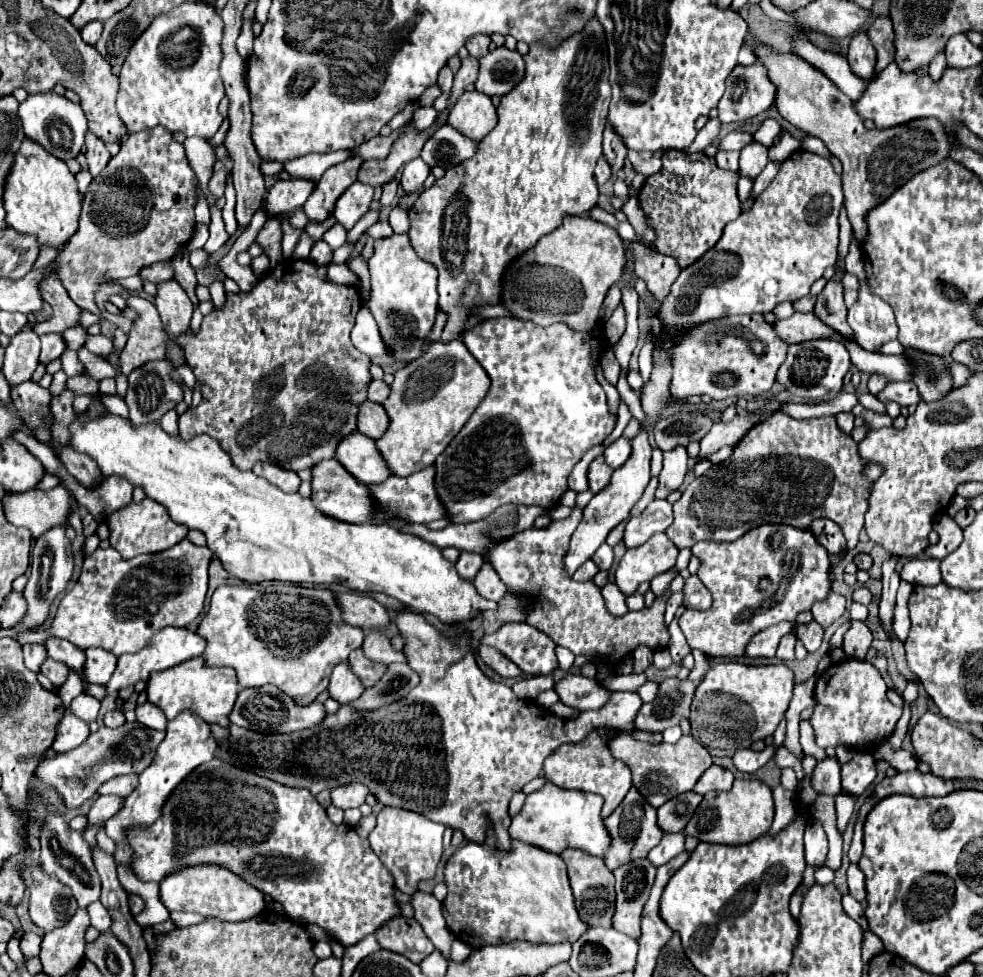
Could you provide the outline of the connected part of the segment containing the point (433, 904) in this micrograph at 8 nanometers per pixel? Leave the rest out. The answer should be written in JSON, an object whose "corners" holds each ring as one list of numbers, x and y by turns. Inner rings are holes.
{"corners":[[416,890,410,896,410,904,414,908,414,920,424,928,426,936,434,942,436,950,440,950,448,958,450,956,450,942,452,942,454,934,448,930,448,926,444,922,440,902,432,894]]}

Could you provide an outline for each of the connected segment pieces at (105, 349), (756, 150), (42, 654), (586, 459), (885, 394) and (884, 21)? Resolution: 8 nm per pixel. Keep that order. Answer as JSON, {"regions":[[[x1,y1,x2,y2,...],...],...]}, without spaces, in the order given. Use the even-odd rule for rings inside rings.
{"regions":[[[86,334,86,344,84,344,92,354,102,354,102,356,108,356,114,346,112,346,112,340,106,338,106,336,92,336,92,334]],[[758,142,746,146,740,152,740,174,746,178,754,180,764,170,766,164,768,164,768,148]],[[24,644,24,664,32,672,40,670,40,664,46,660,46,648,42,644]],[[596,446,592,450,588,450,583,456,582,460,576,464,568,477,568,487,577,493,584,492,588,487,587,472,589,464,592,462,592,458,600,456,604,450,604,446]],[[890,382,886,384,886,388,876,394,878,400,894,400,900,406,910,406,910,404,918,404,922,398,918,394,918,388,914,382]],[[876,16,866,34,868,34,870,42,874,44,874,48,878,52,876,72,880,72,882,68,886,68,894,60,894,28,892,28,892,20,888,16]]]}

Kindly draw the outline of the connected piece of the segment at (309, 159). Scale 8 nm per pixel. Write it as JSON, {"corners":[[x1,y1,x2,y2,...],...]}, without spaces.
{"corners":[[338,150,328,154,306,154,302,158,284,162,284,170,288,170,292,178,308,178,312,182,320,182,328,166,344,162,346,158,350,158,350,150]]}

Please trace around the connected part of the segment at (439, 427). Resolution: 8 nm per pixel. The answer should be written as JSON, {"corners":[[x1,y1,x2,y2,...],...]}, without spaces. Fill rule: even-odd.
{"corners":[[460,340,434,342,420,358,400,368,392,382,392,394,384,402,390,426,386,434,376,440,392,474,410,476,416,470,432,466,484,400,488,386,488,374,484,374,484,368]]}

